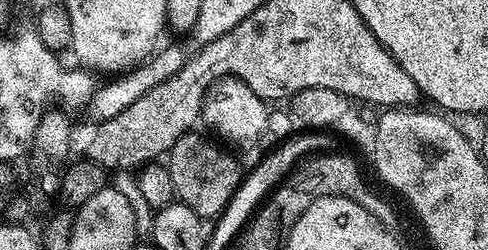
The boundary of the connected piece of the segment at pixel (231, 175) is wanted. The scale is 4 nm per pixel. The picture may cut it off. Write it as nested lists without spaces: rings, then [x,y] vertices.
[[[198,131],[181,135],[172,147],[165,168],[171,174],[175,196],[180,202],[187,204],[202,219],[215,219],[223,212],[223,208],[233,199],[239,189],[239,183],[245,176],[245,169],[231,153],[222,149],[222,144],[214,145]]]

